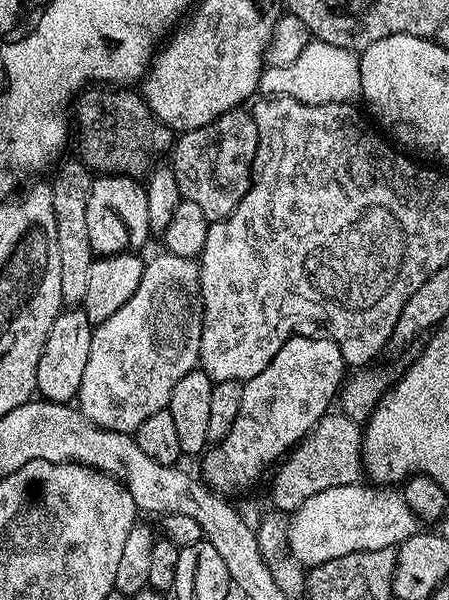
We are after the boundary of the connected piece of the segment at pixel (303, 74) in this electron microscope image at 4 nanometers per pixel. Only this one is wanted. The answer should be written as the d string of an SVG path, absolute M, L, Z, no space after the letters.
M311 41L292 64L267 66L258 82L258 91L266 97L287 95L301 103L348 103L357 100L362 93L358 60L354 51Z

